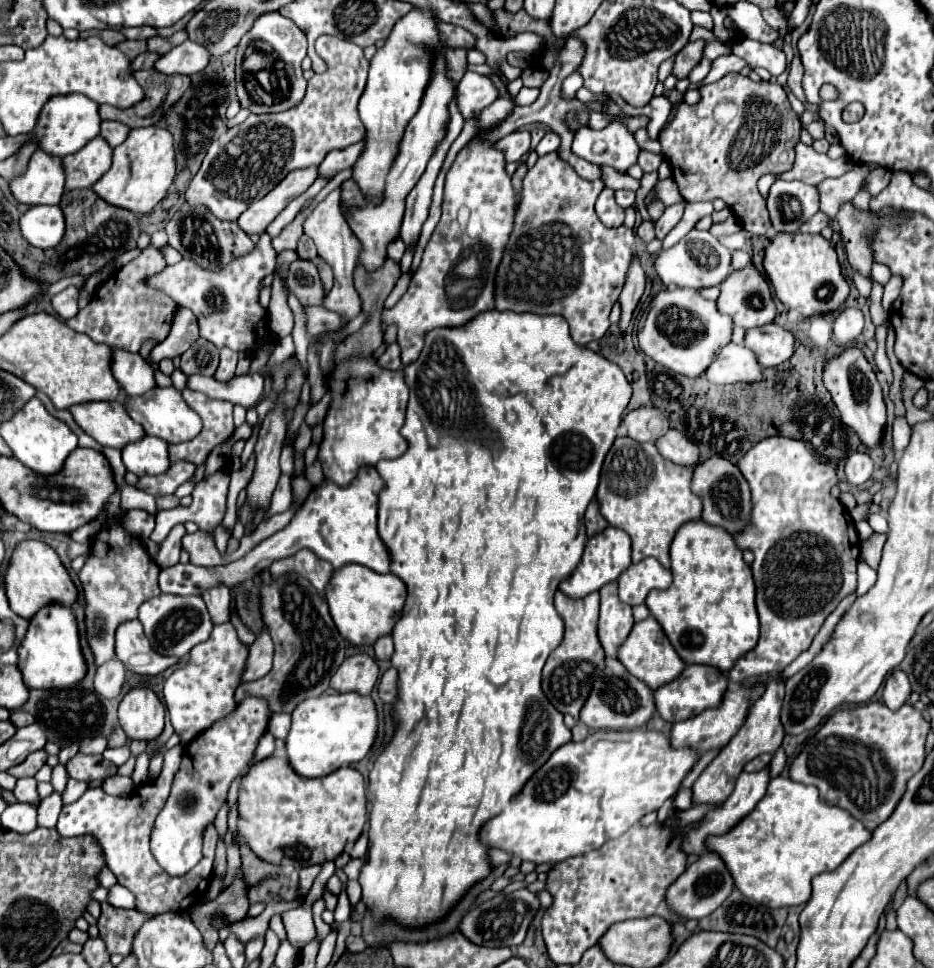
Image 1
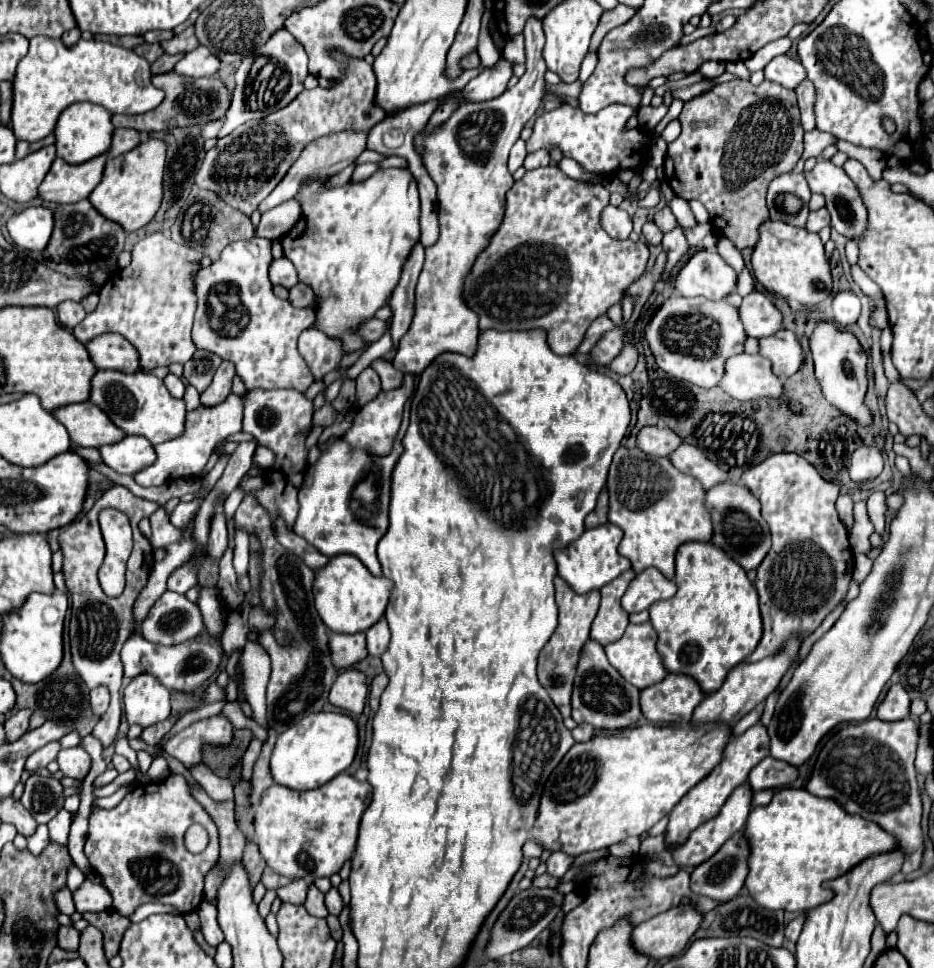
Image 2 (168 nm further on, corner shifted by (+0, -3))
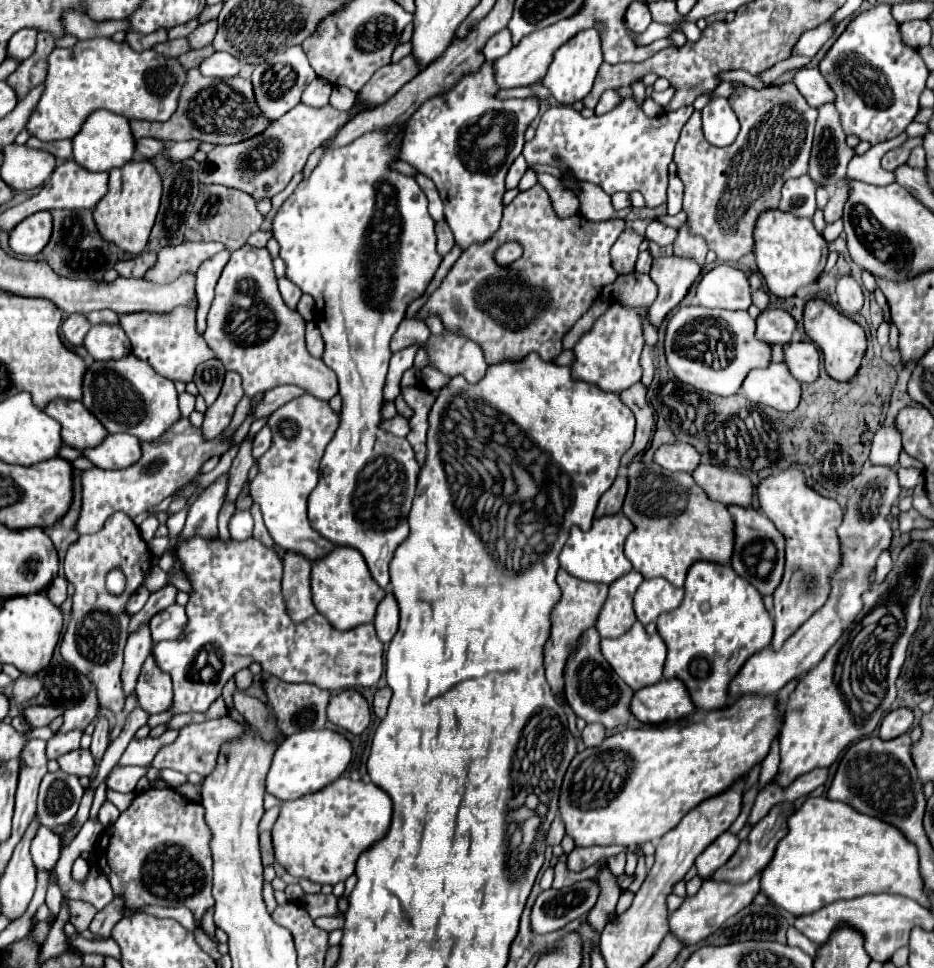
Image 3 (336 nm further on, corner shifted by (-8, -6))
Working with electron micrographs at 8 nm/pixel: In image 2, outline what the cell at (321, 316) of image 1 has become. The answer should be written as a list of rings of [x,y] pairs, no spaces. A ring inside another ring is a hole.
[[[371,319],[371,321],[367,321],[367,325],[363,325],[363,339],[367,343],[375,343],[385,335],[385,331],[387,331],[387,321]]]

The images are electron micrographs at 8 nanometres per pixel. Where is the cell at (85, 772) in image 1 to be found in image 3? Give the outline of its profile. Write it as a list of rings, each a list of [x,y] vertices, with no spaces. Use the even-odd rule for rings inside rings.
[[[83,748],[67,752],[57,762],[63,772],[75,774],[75,776],[91,776],[95,770],[95,758],[91,756],[89,750],[83,750]]]

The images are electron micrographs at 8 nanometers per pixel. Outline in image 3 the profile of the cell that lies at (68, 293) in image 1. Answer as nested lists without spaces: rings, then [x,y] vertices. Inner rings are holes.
[[[77,312],[71,314],[71,316],[67,316],[67,320],[65,320],[63,326],[61,326],[63,336],[65,336],[67,342],[73,344],[73,346],[79,346],[79,344],[83,342],[85,334],[89,332],[89,328],[91,328],[91,324],[89,324],[89,320],[85,318],[85,314],[77,314]]]

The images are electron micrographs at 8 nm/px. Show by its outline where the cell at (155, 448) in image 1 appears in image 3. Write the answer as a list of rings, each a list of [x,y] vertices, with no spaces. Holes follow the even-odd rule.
[[[109,434],[103,444],[95,448],[83,450],[85,458],[89,458],[97,468],[115,470],[127,468],[135,464],[141,456],[141,440],[135,440],[131,434]]]

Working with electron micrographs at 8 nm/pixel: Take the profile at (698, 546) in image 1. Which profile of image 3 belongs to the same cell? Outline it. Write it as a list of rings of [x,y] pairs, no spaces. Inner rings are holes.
[[[699,560],[687,572],[681,606],[657,618],[657,632],[667,644],[663,676],[683,680],[697,708],[715,710],[727,706],[727,686],[747,658],[771,644],[773,618],[743,576],[729,566]]]

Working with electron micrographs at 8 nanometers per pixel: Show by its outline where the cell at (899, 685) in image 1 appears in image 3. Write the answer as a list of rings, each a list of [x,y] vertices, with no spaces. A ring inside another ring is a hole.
[[[897,708],[897,710],[891,710],[883,722],[881,722],[881,728],[879,728],[879,736],[883,740],[891,740],[899,734],[905,734],[909,732],[913,726],[913,710],[911,708]]]

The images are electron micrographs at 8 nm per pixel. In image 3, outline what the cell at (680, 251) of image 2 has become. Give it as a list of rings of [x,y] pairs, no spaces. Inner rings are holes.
[[[669,256],[653,260],[651,278],[659,286],[659,296],[649,310],[649,320],[659,326],[661,320],[685,298],[689,286],[699,276],[701,268],[693,258]]]

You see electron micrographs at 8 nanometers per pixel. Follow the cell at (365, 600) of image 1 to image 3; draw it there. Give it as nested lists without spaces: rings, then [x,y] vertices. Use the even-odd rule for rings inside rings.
[[[335,548],[331,554],[317,560],[311,570],[311,592],[313,592],[313,604],[315,604],[317,612],[323,614],[329,620],[329,624],[337,630],[351,630],[359,624],[371,624],[375,620],[379,602],[387,594],[387,590],[381,590],[379,584],[375,584],[375,580],[371,580],[371,572],[369,572],[363,556],[359,552],[355,552],[355,548]]]

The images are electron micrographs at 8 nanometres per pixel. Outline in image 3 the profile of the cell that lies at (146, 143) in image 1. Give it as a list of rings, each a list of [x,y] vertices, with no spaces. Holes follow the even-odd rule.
[[[129,160],[123,168],[119,168],[119,172],[121,176],[117,178],[115,178],[115,170],[109,172],[109,192],[95,206],[93,216],[105,240],[115,242],[123,252],[139,254],[149,240],[151,228],[155,224],[155,216],[159,212],[163,182],[151,160]]]

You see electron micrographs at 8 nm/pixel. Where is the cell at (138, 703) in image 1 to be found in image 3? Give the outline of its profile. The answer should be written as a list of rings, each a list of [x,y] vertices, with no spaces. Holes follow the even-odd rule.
[[[153,656],[145,660],[135,690],[137,690],[139,706],[147,714],[161,714],[171,710],[171,702],[173,702],[171,676],[161,668],[157,668]]]

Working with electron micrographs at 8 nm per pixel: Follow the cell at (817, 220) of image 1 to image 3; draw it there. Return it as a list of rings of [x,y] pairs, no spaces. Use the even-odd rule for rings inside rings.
[[[839,186],[839,188],[835,190],[835,194],[829,198],[827,206],[823,208],[823,212],[825,212],[825,224],[833,224],[835,220],[841,218],[845,200],[847,200],[847,190],[845,190],[845,186]]]

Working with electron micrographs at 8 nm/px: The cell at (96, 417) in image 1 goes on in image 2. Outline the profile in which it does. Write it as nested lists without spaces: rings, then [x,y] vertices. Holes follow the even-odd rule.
[[[91,403],[63,405],[53,411],[55,419],[69,431],[73,443],[81,447],[99,447],[113,441],[121,441],[125,433],[111,425],[109,417],[95,409]]]

